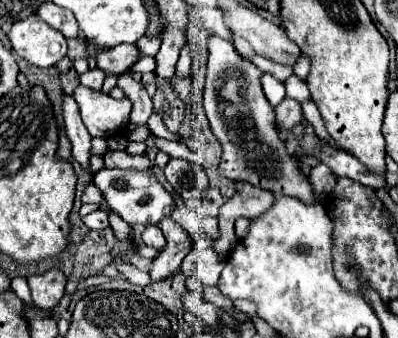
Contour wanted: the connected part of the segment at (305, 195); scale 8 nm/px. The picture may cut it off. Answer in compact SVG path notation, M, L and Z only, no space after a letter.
M210 37L208 51L204 111L208 115L212 133L218 137L224 149L218 165L220 175L232 181L248 181L272 193L280 191L284 195L298 197L304 203L322 203L322 199L314 199L308 179L300 173L296 159L288 155L286 145L274 127L274 109L266 101L260 87L262 71L256 69L248 59L240 57L230 41L220 37Z

